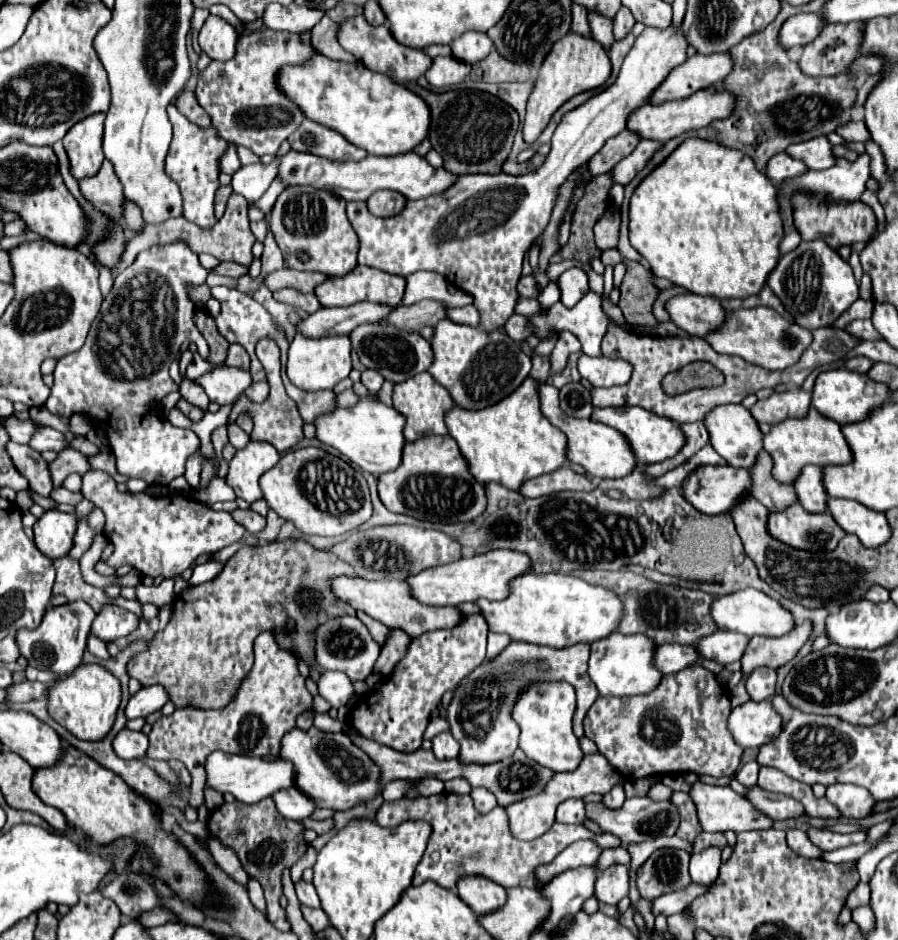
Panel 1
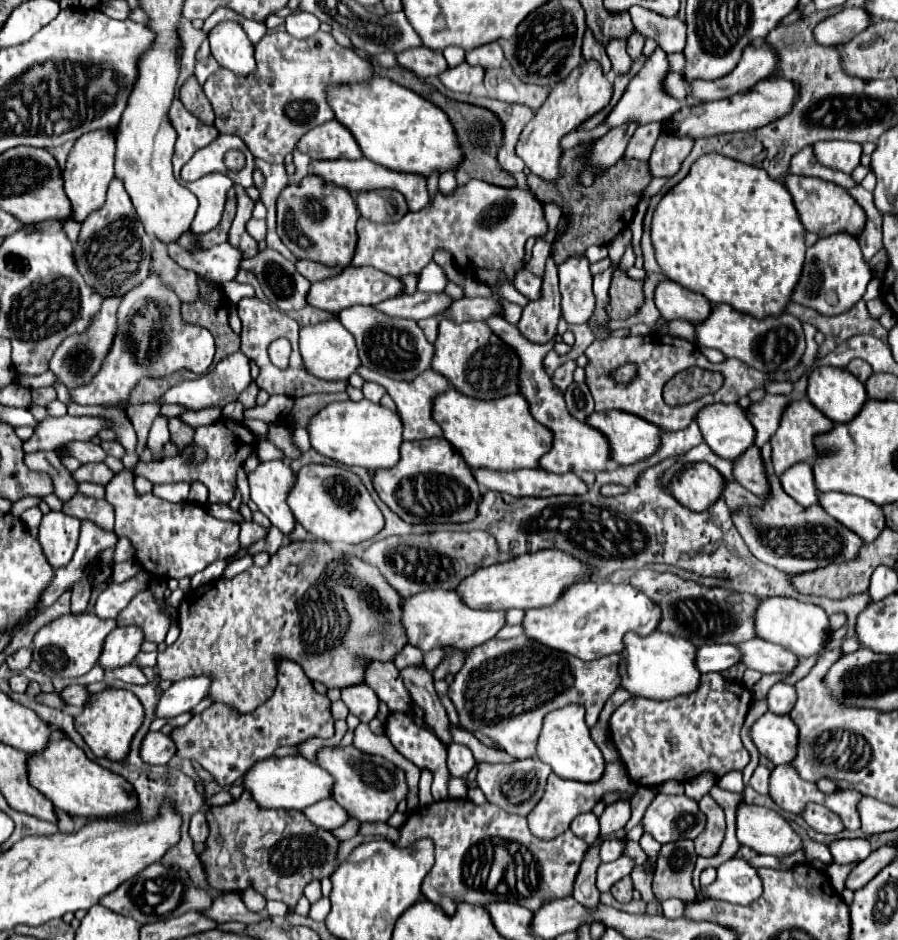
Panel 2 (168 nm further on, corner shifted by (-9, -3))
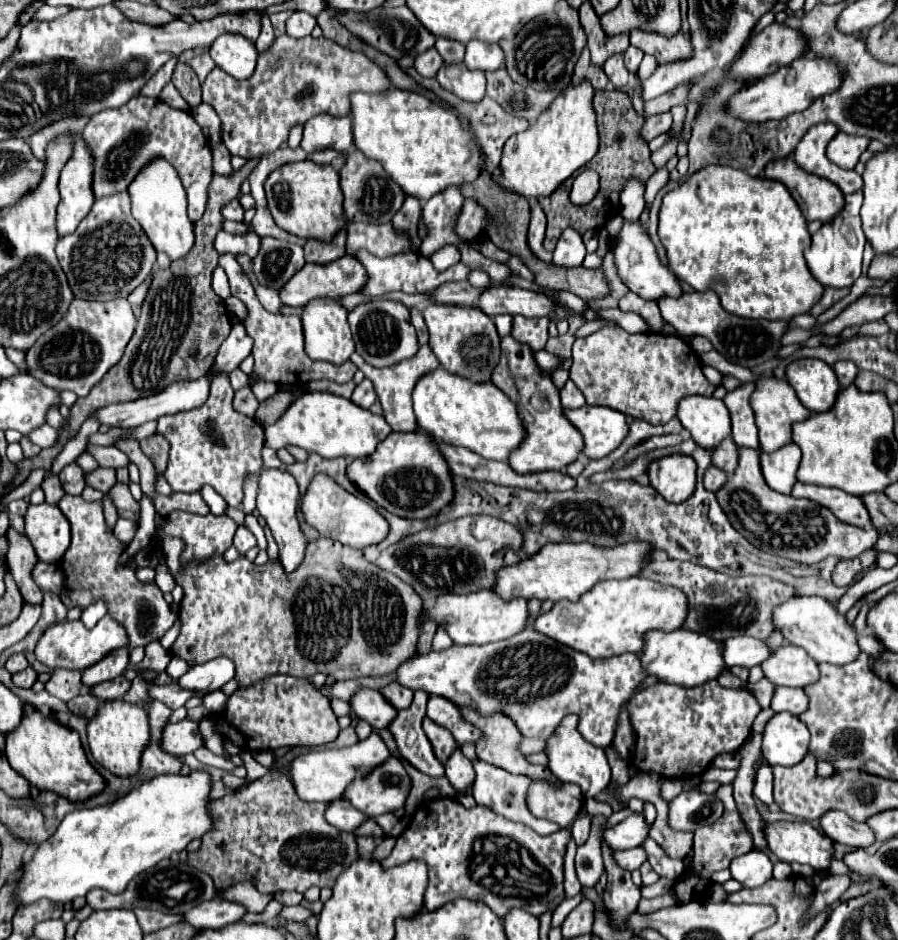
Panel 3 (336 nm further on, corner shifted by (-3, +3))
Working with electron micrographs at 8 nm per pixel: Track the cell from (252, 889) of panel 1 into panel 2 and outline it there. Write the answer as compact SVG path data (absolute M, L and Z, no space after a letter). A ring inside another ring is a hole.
M267 901L267 907L265 907L267 911L269 911L269 917L275 921L275 923L281 923L283 919L285 919L285 915L287 915L287 907L285 907L285 903L281 903L281 901Z

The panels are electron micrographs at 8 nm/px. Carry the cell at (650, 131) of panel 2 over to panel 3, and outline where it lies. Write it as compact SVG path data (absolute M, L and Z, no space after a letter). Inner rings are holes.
M659 113L659 115L647 117L641 135L645 141L651 141L653 137L667 133L669 129L671 129L671 113Z

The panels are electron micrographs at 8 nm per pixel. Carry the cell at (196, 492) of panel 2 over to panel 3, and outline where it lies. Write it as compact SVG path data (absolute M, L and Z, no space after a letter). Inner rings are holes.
M203 487L201 489L201 497L205 499L205 503L209 505L209 509L211 509L213 515L223 515L227 511L227 503L211 487Z

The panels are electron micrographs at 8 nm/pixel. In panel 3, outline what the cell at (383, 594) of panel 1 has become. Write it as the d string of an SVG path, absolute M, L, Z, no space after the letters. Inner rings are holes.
M489 589L471 595L441 595L429 611L423 611L421 621L429 617L433 617L437 625L445 625L453 643L459 645L487 645L499 639L513 637L529 627L529 609L525 599L505 601Z

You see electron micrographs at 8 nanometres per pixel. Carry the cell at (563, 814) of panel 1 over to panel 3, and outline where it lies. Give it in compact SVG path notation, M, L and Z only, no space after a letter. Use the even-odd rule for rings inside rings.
M585 815L585 817L577 819L575 825L573 825L573 831L571 831L575 843L577 845L583 845L587 841L587 837L589 837L589 831L591 831L591 817Z

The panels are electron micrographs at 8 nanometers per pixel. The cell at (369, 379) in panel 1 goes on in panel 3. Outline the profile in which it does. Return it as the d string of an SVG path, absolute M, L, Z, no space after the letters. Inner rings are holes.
M363 379L363 383L359 383L353 391L353 397L351 401L363 409L369 409L373 403L375 403L375 389L373 389L373 383L369 379Z

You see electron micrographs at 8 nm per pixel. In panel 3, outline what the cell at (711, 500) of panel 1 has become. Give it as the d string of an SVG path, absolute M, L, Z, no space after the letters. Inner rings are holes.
M665 455L647 467L651 487L671 503L683 503L695 491L695 461L687 455Z

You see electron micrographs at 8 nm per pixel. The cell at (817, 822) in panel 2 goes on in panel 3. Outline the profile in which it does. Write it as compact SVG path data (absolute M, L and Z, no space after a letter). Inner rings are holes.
M829 811L821 817L823 833L829 835L835 843L847 845L851 849L867 849L875 843L875 833L867 823L857 823L847 817L843 811Z

